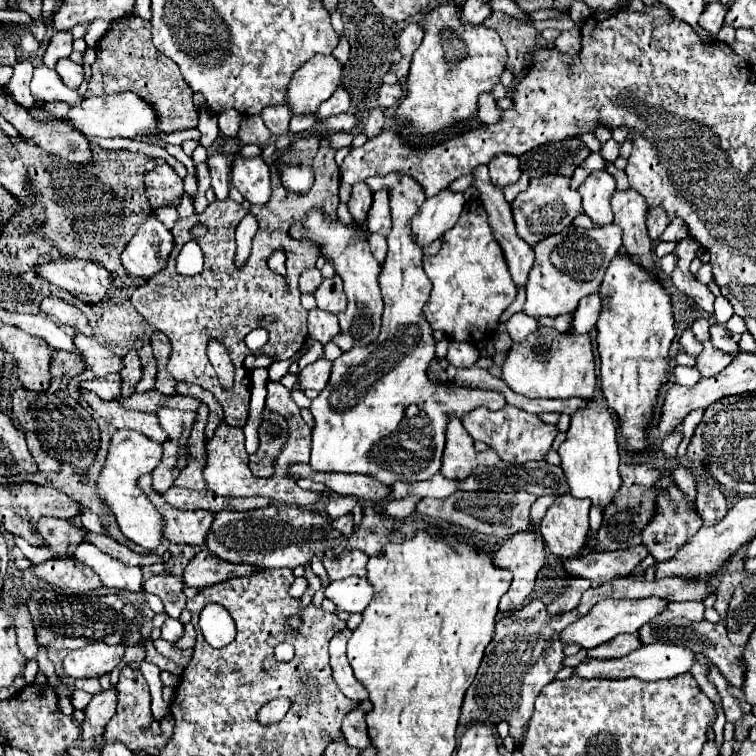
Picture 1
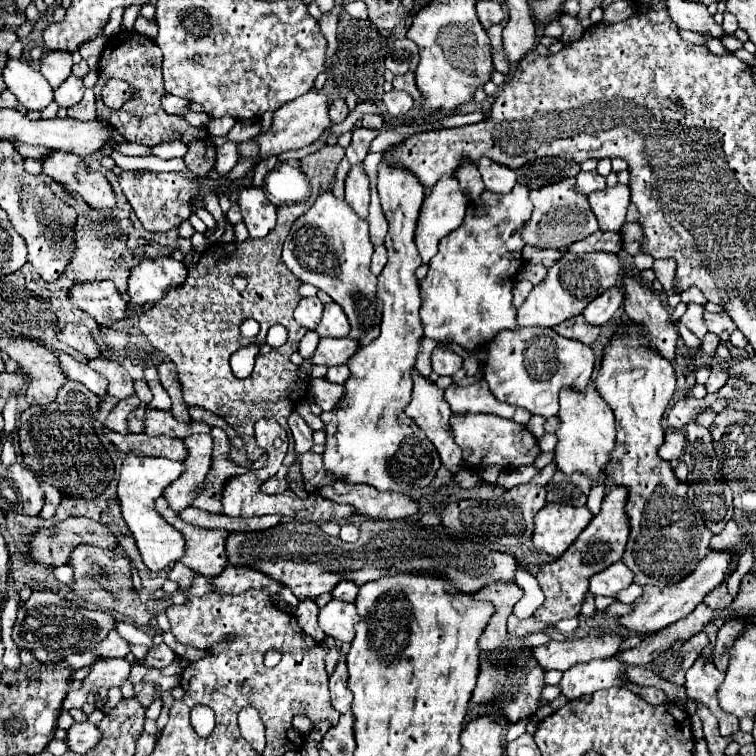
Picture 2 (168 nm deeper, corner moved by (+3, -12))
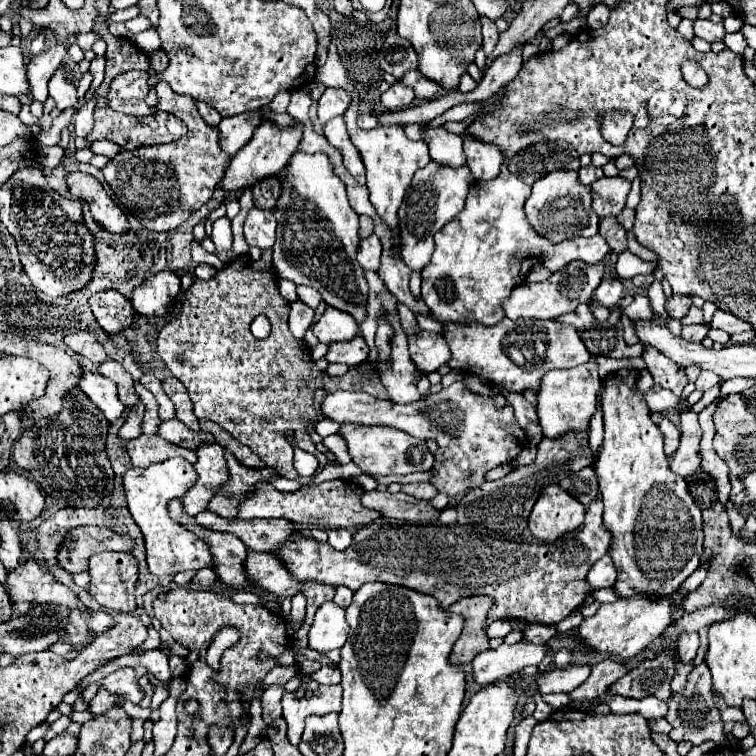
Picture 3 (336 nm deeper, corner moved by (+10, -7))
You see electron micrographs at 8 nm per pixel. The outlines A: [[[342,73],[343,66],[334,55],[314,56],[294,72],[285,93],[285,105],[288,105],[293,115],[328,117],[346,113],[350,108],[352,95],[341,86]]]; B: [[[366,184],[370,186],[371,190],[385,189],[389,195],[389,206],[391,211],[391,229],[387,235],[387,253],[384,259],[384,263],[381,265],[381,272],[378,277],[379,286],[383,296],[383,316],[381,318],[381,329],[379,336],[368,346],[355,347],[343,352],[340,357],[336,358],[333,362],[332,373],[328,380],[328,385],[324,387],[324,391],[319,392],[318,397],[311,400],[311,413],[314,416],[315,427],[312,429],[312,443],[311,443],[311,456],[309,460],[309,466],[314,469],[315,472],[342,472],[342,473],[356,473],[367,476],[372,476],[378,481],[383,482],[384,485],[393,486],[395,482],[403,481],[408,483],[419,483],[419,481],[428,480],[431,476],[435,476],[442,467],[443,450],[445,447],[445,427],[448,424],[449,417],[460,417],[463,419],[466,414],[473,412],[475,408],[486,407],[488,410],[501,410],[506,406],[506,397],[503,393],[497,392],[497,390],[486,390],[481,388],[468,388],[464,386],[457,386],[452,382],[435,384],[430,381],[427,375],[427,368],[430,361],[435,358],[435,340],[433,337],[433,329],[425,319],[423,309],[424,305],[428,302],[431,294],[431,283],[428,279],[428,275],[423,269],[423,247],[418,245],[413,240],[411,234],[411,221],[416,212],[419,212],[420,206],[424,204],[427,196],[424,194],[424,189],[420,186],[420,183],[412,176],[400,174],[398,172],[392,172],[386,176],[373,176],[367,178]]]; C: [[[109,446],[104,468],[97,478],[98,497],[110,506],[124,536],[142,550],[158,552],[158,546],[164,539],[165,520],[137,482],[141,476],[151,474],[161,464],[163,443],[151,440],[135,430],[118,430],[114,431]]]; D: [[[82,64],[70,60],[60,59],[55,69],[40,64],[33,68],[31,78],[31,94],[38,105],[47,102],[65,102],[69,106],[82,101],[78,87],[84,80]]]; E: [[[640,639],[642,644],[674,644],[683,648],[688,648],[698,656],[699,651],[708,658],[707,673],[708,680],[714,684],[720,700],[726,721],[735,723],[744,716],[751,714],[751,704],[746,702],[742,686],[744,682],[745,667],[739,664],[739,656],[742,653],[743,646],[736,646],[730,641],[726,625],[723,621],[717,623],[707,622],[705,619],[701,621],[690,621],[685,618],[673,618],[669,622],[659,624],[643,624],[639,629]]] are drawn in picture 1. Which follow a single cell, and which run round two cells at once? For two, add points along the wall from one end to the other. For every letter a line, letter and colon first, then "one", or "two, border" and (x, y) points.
A: two, border (340, 84), (318, 107), (317, 115)
B: one
C: one
D: two, border (55, 68), (59, 78), (69, 88), (77, 89)
E: two, border (708, 663), (714, 664), (730, 683), (740, 688)

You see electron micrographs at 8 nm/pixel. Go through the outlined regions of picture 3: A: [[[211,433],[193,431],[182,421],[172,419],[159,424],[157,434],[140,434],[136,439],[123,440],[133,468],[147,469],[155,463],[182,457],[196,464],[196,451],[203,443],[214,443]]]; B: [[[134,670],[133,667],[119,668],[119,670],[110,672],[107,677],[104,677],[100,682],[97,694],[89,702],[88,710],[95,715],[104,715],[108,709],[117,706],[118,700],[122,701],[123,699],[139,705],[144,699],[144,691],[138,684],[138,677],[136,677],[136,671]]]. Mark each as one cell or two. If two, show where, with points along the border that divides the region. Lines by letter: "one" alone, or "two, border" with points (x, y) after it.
A: two, border (156, 434), (159, 434), (169, 442), (195, 451)
B: two, border (100, 684), (110, 692), (123, 698)

